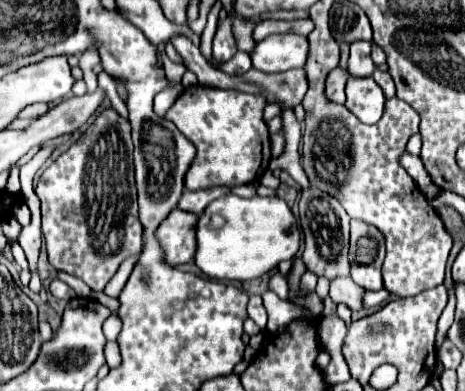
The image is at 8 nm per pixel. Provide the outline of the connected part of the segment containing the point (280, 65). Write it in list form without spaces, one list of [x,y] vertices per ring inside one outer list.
[[[272,34],[258,42],[250,52],[252,66],[262,72],[286,72],[302,68],[308,56],[306,36],[296,34]]]

